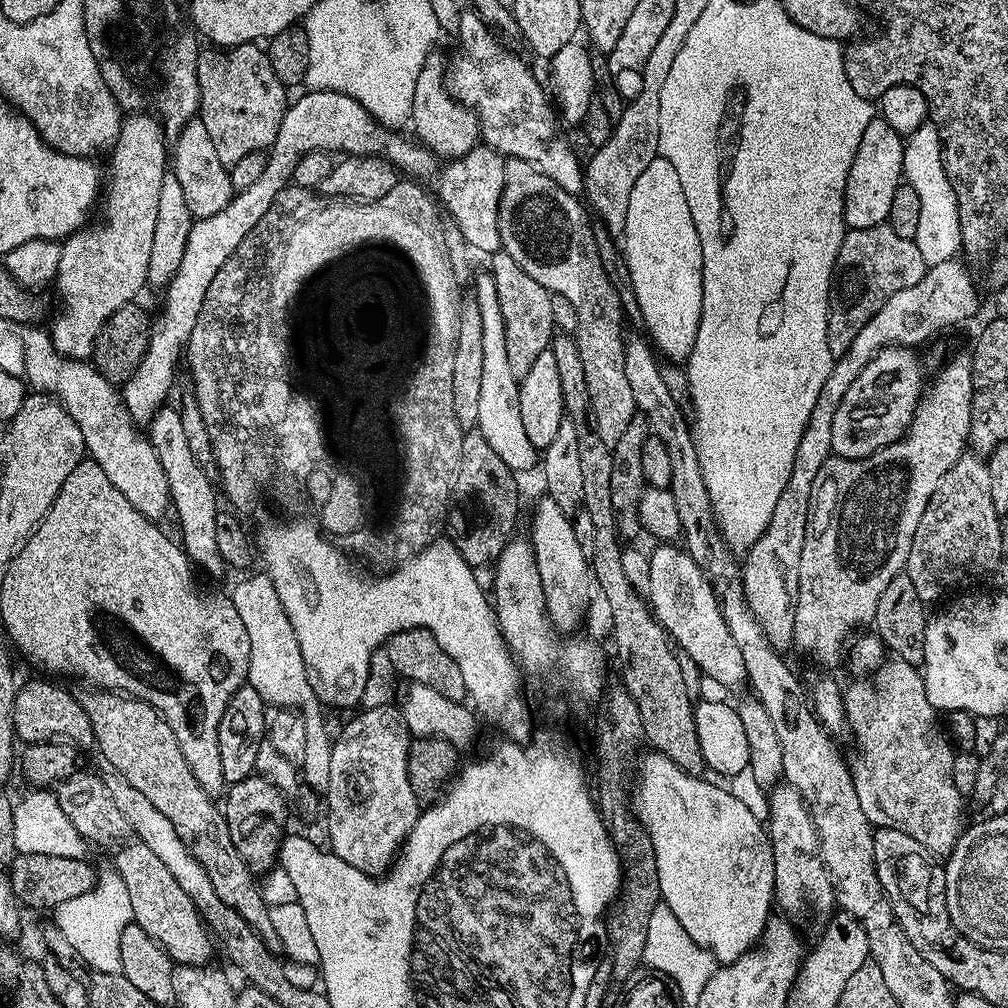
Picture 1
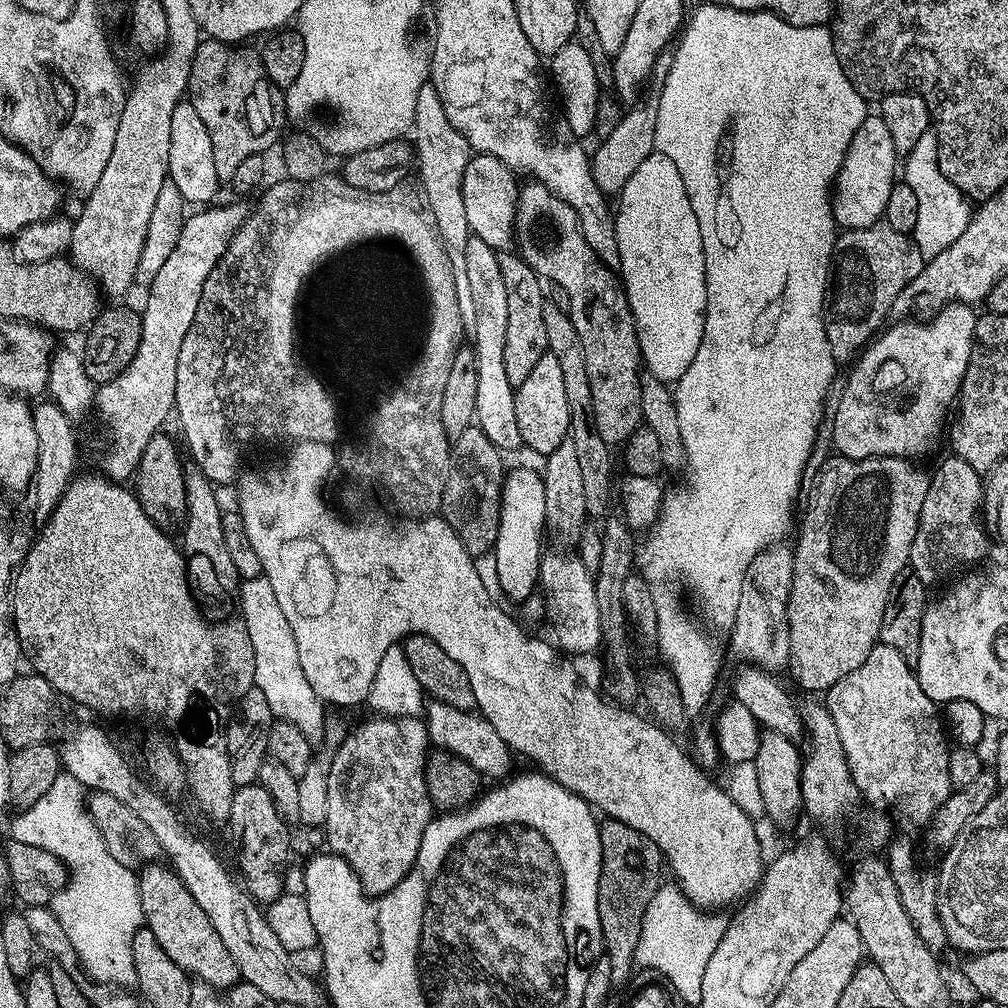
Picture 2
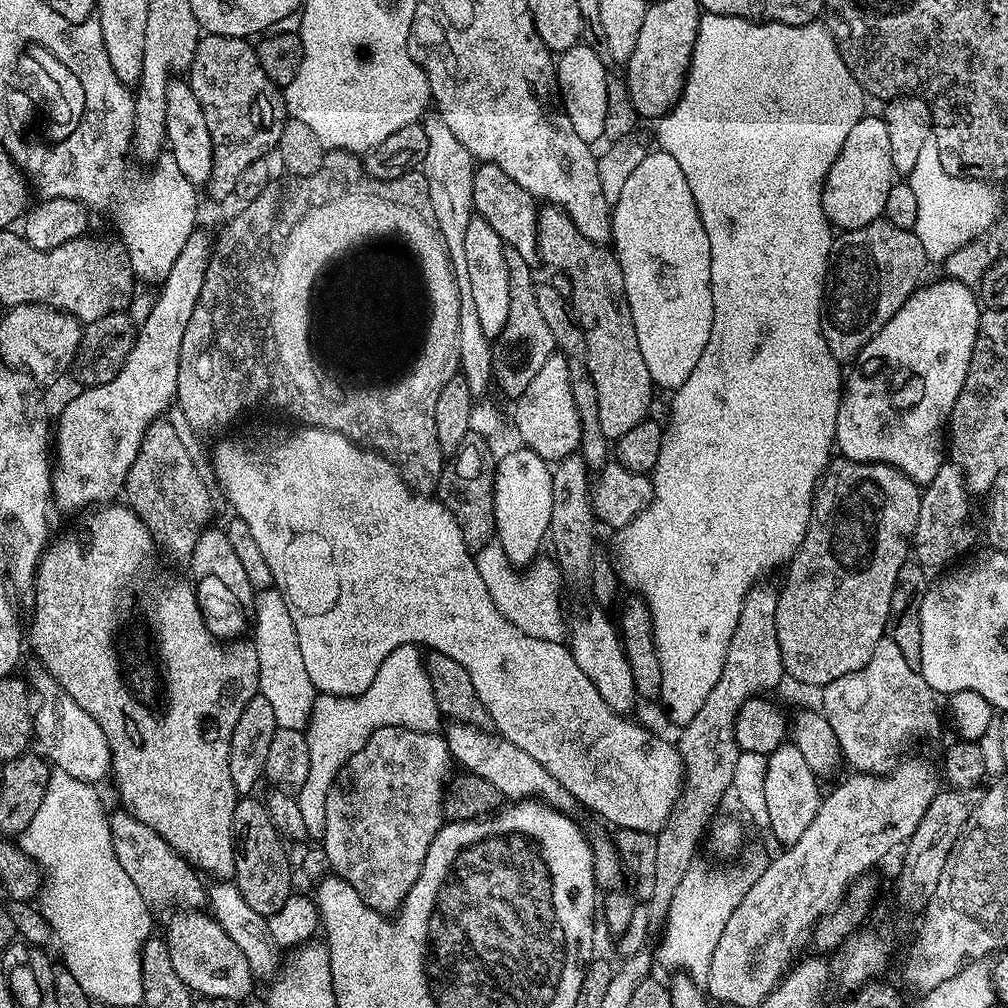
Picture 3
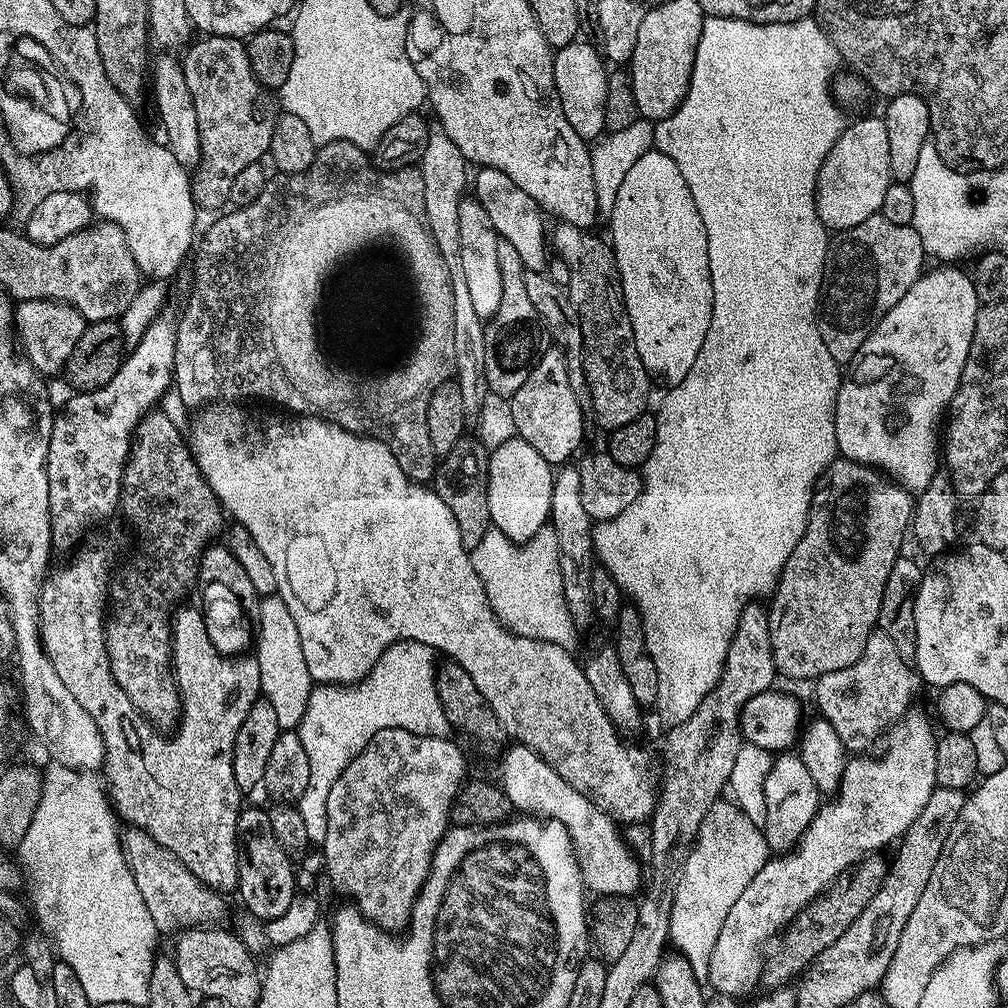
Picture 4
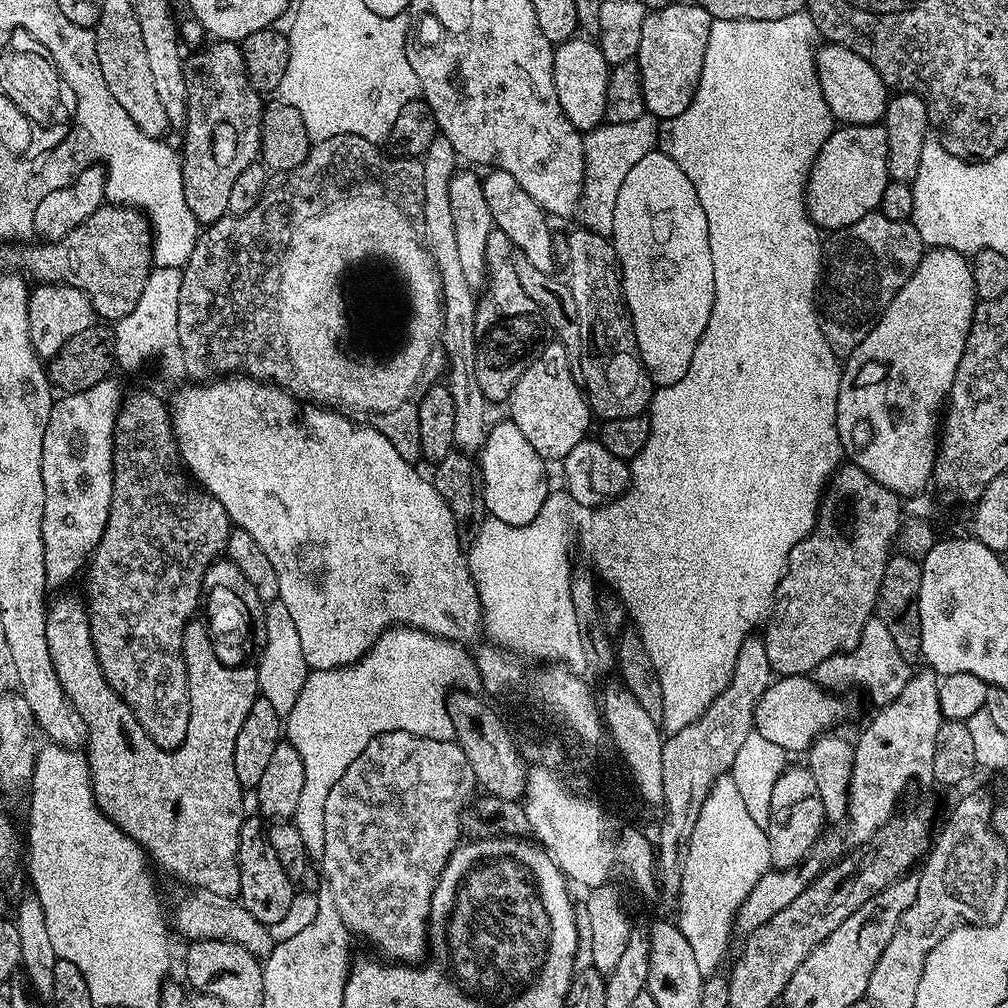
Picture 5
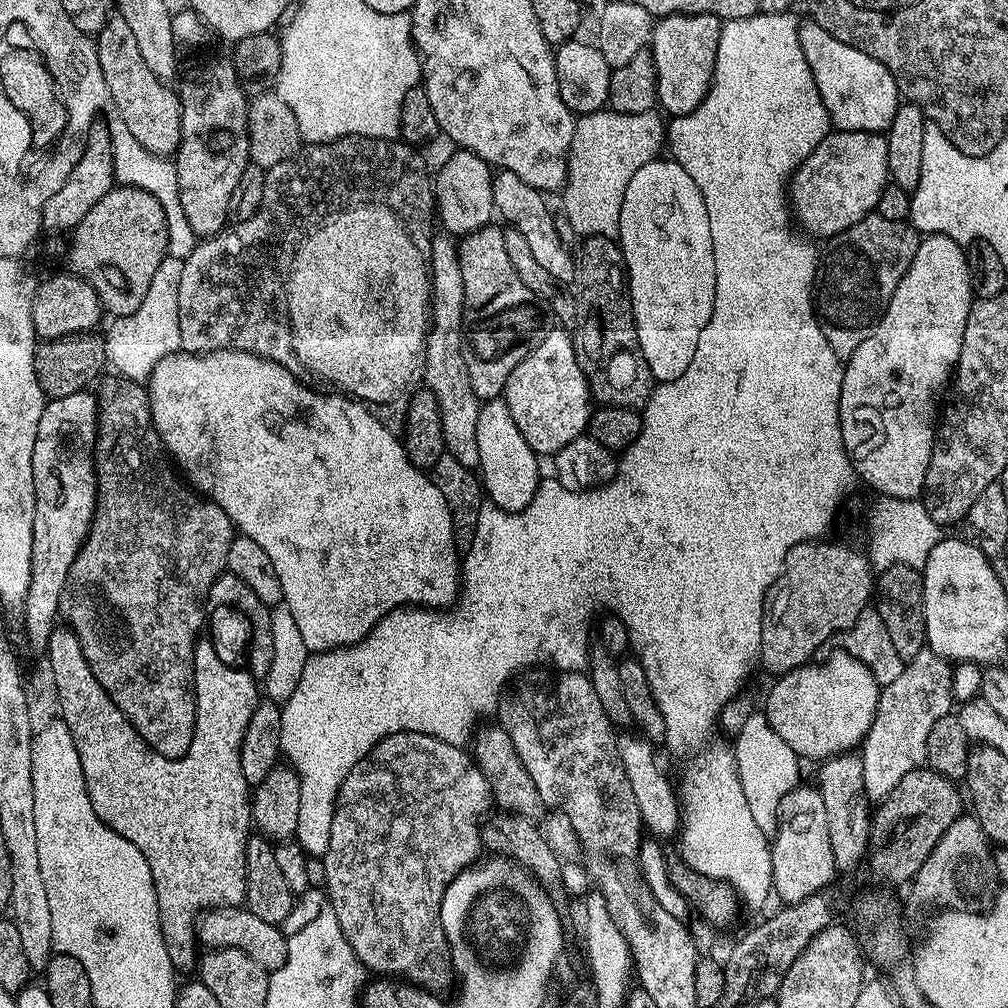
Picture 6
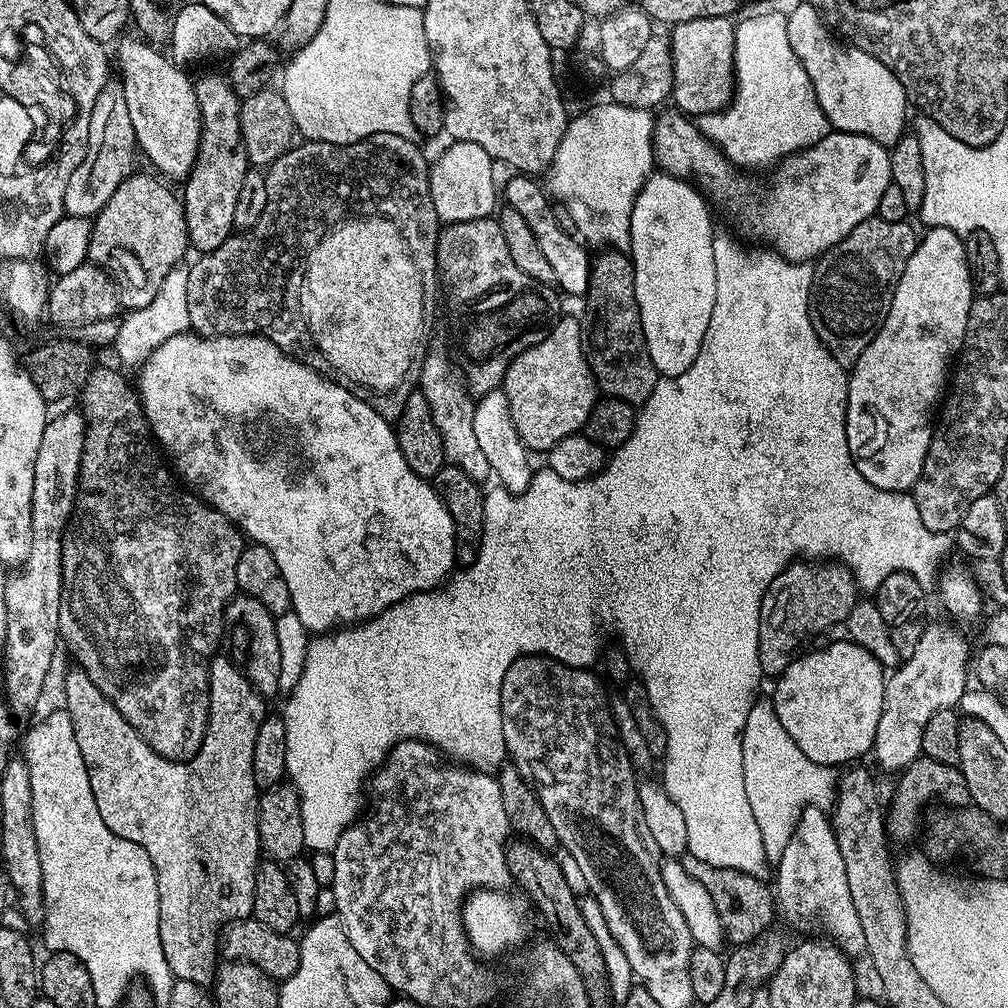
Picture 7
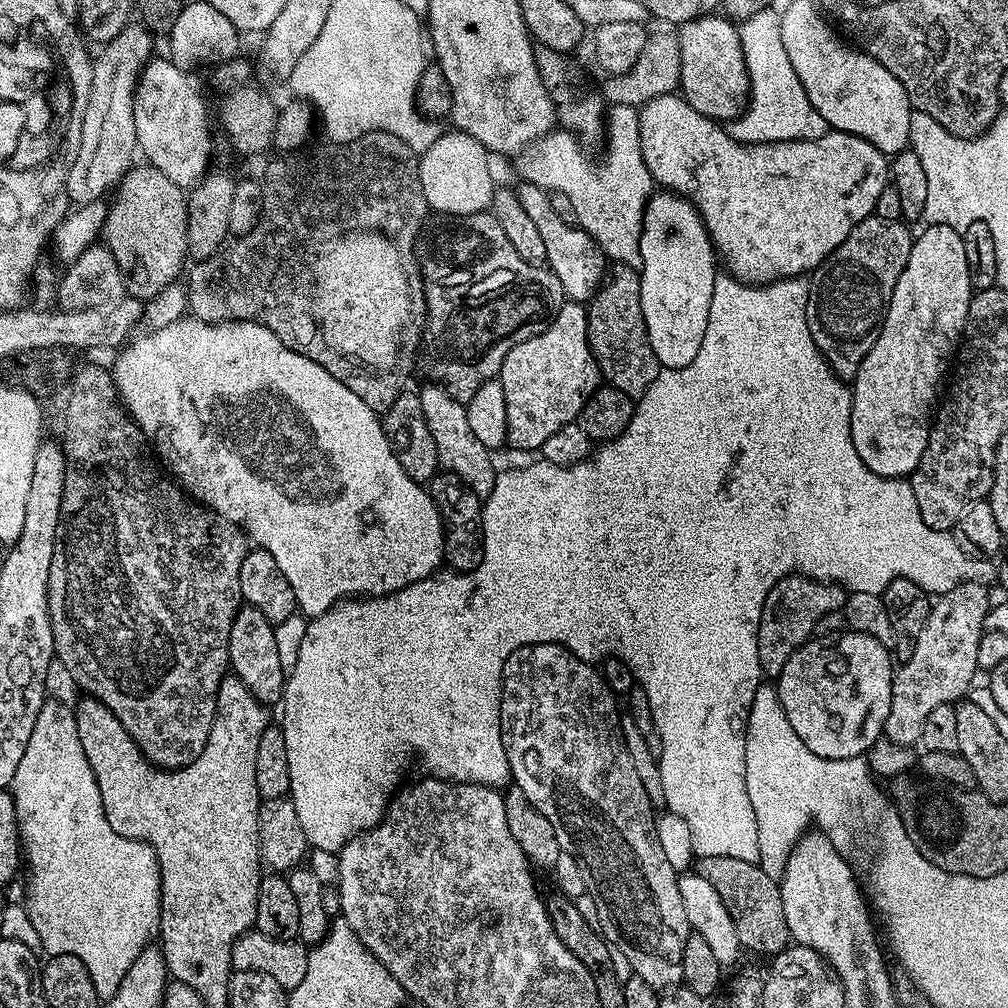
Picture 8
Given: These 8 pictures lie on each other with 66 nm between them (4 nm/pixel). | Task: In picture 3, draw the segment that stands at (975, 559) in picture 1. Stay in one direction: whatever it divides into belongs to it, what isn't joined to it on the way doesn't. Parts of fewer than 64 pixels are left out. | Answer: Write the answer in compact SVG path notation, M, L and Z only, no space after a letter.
M946 462L942 465L934 481L925 485L919 502L918 522L916 523L912 539L912 552L915 561L925 569L945 567L953 563L960 554L970 546L972 540L966 526L968 522L967 488L964 485L964 476L956 464Z

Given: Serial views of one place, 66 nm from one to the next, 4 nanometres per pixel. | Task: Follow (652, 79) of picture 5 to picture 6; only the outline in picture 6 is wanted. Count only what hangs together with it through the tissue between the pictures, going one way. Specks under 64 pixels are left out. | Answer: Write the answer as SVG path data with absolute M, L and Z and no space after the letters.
M677 14L675 16L663 17L663 19L661 19L659 23L655 25L654 32L657 37L669 36L669 38L672 39L672 56L674 59L676 59L676 65L674 65L673 68L670 69L669 72L665 74L665 76L663 73L663 75L661 75L658 80L658 104L659 107L663 109L665 113L667 113L666 111L669 112L670 114L669 117L675 118L678 116L692 113L692 111L695 108L697 108L700 105L700 103L702 103L702 101L707 97L708 90L709 88L711 88L712 81L716 75L716 61L717 61L717 52L719 50L719 42L721 40L721 29L722 29L722 21L718 16L682 16Z

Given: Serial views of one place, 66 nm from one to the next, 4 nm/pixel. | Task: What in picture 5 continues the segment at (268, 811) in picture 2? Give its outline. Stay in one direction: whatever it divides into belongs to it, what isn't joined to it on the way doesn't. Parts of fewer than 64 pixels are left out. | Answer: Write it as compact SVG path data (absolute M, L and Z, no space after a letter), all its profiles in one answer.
M245 815L240 831L238 842L238 866L240 867L240 894L238 903L258 922L272 925L281 921L289 912L292 896L294 893L294 882L282 870L282 862L278 862L278 854L274 854L274 846L270 846L266 832L266 824L259 815Z

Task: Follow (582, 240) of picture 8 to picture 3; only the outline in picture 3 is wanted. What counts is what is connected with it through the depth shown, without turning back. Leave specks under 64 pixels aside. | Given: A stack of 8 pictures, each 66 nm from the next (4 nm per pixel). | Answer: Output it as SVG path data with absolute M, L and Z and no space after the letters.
M481 163L472 174L472 207L475 215L483 218L496 231L497 237L509 248L516 251L517 257L526 263L537 263L536 213L537 201L510 174L498 170L498 166Z

